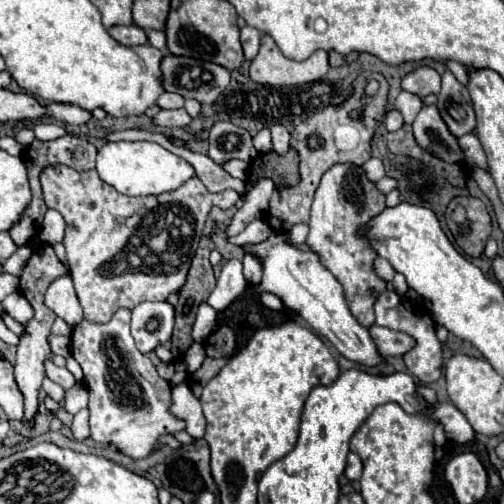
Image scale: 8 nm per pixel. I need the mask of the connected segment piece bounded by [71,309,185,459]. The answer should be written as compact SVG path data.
M117 309L109 323L89 323L83 319L73 329L71 355L83 367L89 389L91 439L117 445L121 453L133 459L143 459L153 451L159 435L181 431L185 429L185 423L181 419L173 419L167 411L167 385L159 389L159 385L147 381L137 369L133 359L133 351L137 351L137 347L129 331L129 319L129 309Z

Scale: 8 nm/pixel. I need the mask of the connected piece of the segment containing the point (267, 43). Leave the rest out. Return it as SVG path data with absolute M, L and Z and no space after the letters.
M261 37L261 49L251 61L251 79L261 85L305 85L325 77L329 71L329 57L325 51L315 51L309 59L297 63L287 59L277 43L269 37Z

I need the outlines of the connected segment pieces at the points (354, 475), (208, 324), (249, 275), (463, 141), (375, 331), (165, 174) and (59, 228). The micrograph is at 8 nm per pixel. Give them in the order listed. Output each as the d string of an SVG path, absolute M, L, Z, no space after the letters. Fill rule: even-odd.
M349 453L349 461L347 461L347 469L345 469L345 475L349 481L355 481L361 477L361 471L363 471L363 463L361 463L361 457L357 453Z
M201 303L197 319L195 319L195 325L193 325L193 339L197 343L203 343L207 339L207 335L215 327L215 319L217 317L213 317L213 307L209 303Z
M245 253L245 257L243 257L243 275L249 283L257 285L261 281L261 275L263 275L263 261L253 253Z
M473 133L459 137L459 145L461 145L461 151L465 155L467 165L475 165L475 167L481 167L481 169L487 171L487 157L483 153L479 139Z
M373 325L369 329L373 341L377 343L379 347L379 353L383 357L391 357L391 355L405 355L407 351L411 351L415 347L415 339L411 335L405 335L405 333L399 333L399 331L393 331L393 329L387 329L387 327L379 327L379 325Z
M117 141L105 143L97 153L99 177L123 195L159 195L173 191L195 175L195 169L185 159L167 151L153 141Z
M49 209L45 213L45 219L43 219L43 225L41 225L41 239L47 243L47 245L55 245L63 239L63 231L65 231L65 221L63 217L55 211L55 209Z

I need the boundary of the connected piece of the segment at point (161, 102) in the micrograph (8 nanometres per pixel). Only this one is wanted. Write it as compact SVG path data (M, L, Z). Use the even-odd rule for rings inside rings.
M163 93L159 99L157 99L157 105L161 109L179 109L183 107L185 99L181 95L175 95L175 93Z

